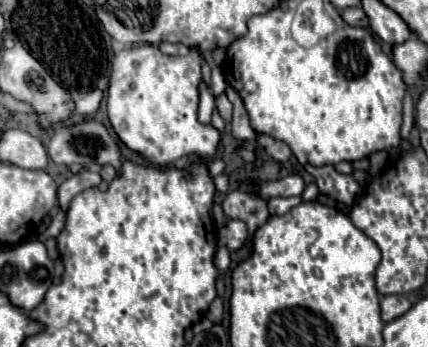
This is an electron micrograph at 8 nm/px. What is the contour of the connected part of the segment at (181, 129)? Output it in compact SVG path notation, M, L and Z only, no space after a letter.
M136 44L114 56L112 78L108 88L108 120L118 134L118 138L134 152L144 156L154 166L172 166L182 156L200 156L212 158L218 142L220 130L208 124L201 124L196 118L198 112L198 84L202 80L200 72L200 52L196 48L186 56L166 56L156 46Z

